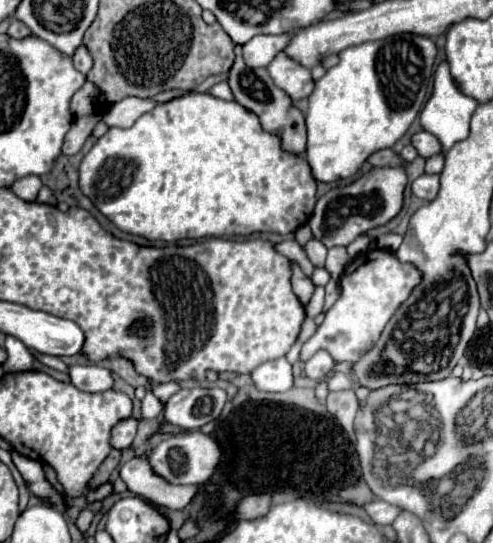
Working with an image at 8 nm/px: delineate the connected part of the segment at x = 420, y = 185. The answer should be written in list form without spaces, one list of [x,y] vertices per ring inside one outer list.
[[[421,175],[419,179],[413,181],[411,185],[413,195],[425,201],[433,201],[439,193],[439,175]]]

